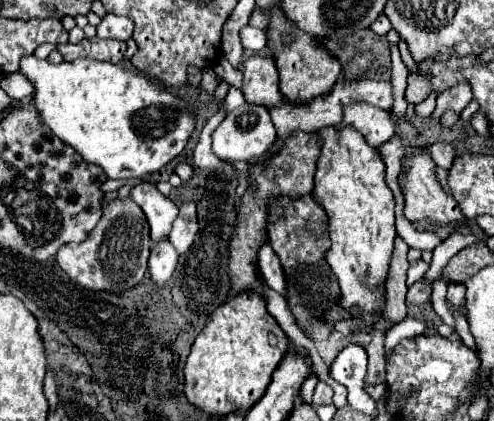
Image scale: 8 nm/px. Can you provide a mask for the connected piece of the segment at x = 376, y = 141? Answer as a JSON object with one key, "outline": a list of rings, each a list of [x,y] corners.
{"outline":[[[368,103],[350,105],[344,109],[344,119],[338,127],[352,125],[356,127],[372,147],[380,147],[394,135],[394,125],[390,119],[390,113],[378,107],[372,107]]]}

